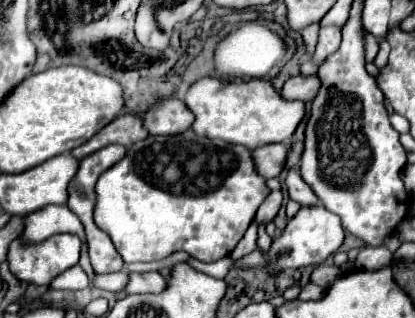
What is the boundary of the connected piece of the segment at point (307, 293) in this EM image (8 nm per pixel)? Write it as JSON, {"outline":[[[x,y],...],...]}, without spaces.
{"outline":[[[308,283],[308,285],[302,287],[298,299],[310,301],[310,299],[322,299],[322,295],[324,295],[324,289],[322,289],[322,287],[318,287],[318,285],[314,285],[314,283]]]}

